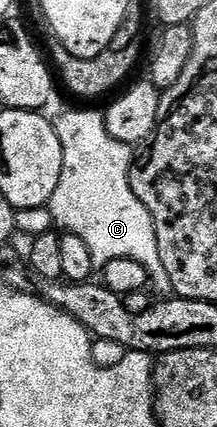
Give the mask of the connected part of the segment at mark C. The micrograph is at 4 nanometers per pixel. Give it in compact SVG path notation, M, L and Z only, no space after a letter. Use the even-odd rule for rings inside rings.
M74 109L71 113L62 113L54 121L54 130L60 135L60 147L64 151L60 184L49 203L57 228L77 233L86 243L96 267L105 267L116 259L135 261L146 269L155 294L169 294L170 280L164 263L160 263L152 215L136 199L130 186L131 146L108 135L105 116L99 110L97 113L94 109Z

